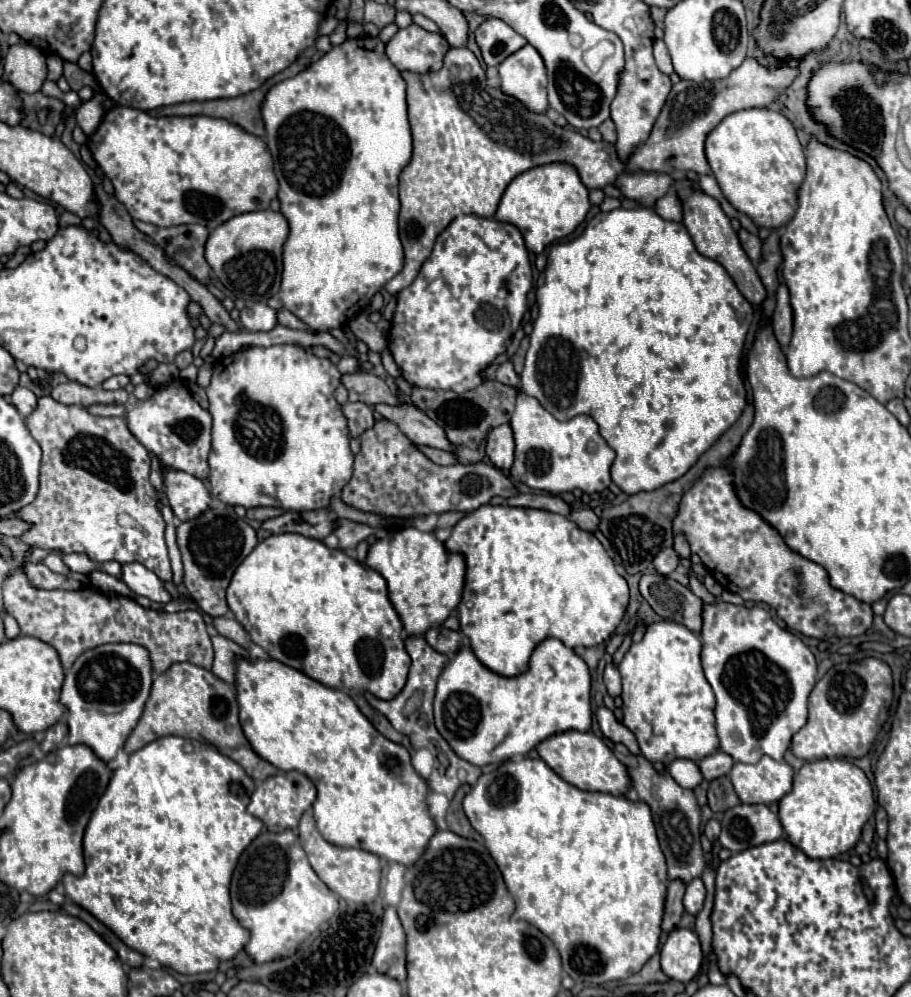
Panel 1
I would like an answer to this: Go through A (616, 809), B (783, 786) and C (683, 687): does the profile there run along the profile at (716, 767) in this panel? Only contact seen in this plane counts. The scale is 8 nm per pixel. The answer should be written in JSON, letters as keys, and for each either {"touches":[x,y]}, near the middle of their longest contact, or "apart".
{"A":"apart","B":{"touches":[729,770]},"C":{"touches":[708,754]}}

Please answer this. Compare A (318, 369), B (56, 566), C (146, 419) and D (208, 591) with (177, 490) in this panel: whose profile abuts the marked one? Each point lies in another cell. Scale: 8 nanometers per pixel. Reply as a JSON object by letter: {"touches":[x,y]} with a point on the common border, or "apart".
{"A":{"touches":[208,488]},"B":"apart","C":{"touches":[185,472]},"D":{"touches":[196,516]}}

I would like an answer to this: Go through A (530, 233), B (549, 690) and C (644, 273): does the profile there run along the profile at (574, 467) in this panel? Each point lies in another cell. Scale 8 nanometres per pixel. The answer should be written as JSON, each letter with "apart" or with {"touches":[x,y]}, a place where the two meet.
{"A":"apart","B":"apart","C":{"touches":[572,418]}}

